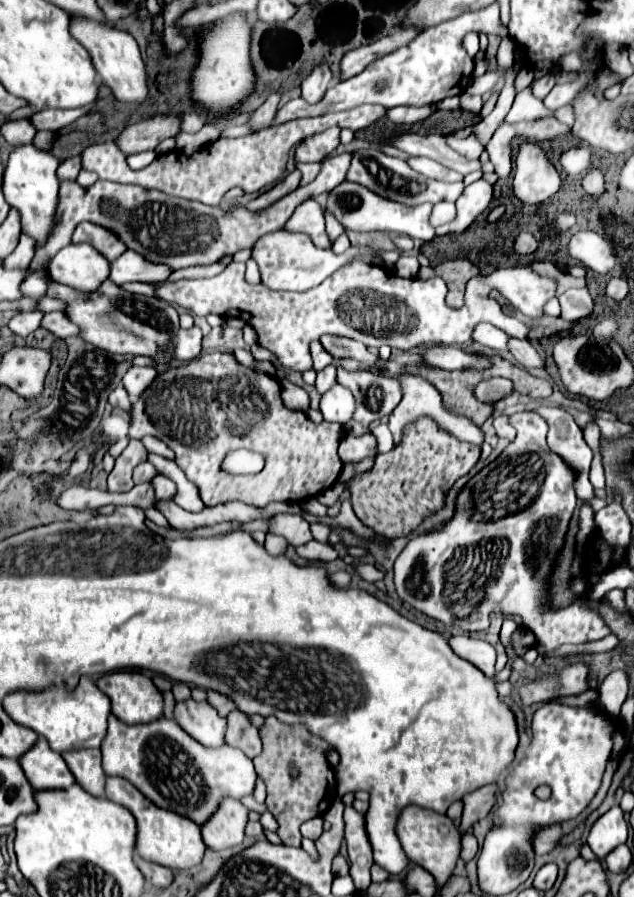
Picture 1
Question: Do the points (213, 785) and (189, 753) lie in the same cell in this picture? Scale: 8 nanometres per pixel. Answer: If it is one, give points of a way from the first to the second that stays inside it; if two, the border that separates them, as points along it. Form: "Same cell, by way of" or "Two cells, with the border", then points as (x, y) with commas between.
Same cell, by way of (206, 764)

